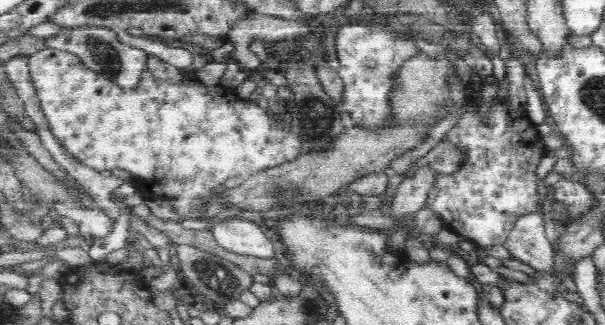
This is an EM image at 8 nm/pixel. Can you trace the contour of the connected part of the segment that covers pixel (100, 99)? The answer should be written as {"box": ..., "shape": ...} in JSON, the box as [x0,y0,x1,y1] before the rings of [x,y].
{"box":[29,48,303,220],"shape":[[[46,48],[37,51],[34,55],[29,56],[29,72],[31,73],[31,83],[36,88],[36,94],[40,98],[40,106],[42,112],[46,115],[48,126],[52,130],[52,134],[62,142],[62,145],[74,157],[78,158],[80,163],[85,166],[90,166],[92,169],[98,170],[112,170],[125,169],[130,172],[132,183],[136,191],[138,191],[143,199],[159,199],[159,201],[168,201],[174,203],[176,212],[185,219],[198,220],[199,218],[209,218],[211,212],[204,210],[204,205],[211,196],[212,189],[222,186],[224,182],[234,176],[242,176],[244,178],[250,177],[253,173],[264,171],[279,165],[284,162],[294,161],[300,154],[302,154],[303,140],[302,137],[296,136],[296,133],[290,129],[286,131],[283,127],[277,127],[272,122],[272,111],[267,111],[256,105],[256,102],[250,100],[240,99],[233,89],[226,89],[222,85],[204,85],[202,82],[193,84],[180,83],[162,83],[154,79],[146,70],[141,77],[139,84],[135,89],[122,89],[107,77],[97,74],[93,69],[90,69],[84,62],[73,53],[56,48]]]}

